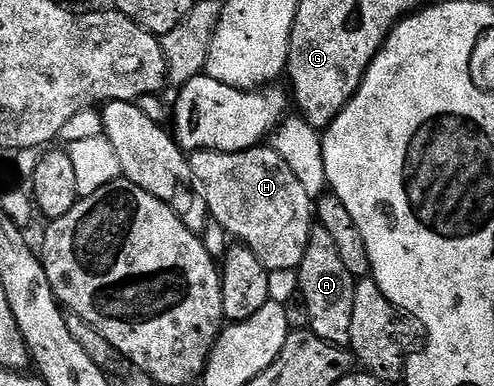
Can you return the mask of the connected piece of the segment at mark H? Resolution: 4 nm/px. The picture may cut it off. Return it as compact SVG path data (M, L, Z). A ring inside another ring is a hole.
M259 145L247 151L196 151L189 156L189 160L193 182L200 188L215 224L219 223L228 234L235 235L241 246L252 249L267 271L299 267L308 249L310 228L316 219L315 208L312 196L304 190L304 185L300 185L300 177L288 169L288 161L284 161L273 146Z

